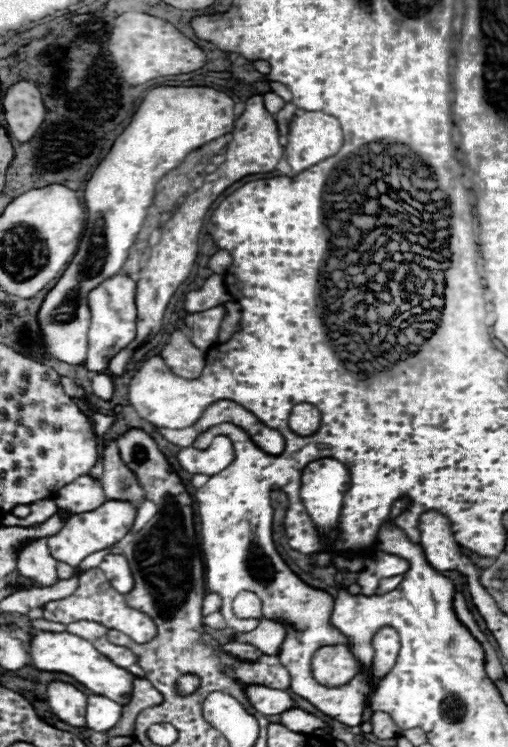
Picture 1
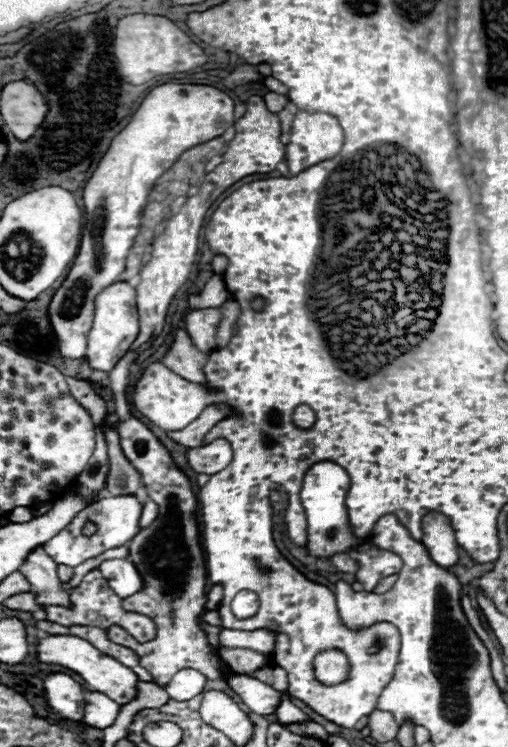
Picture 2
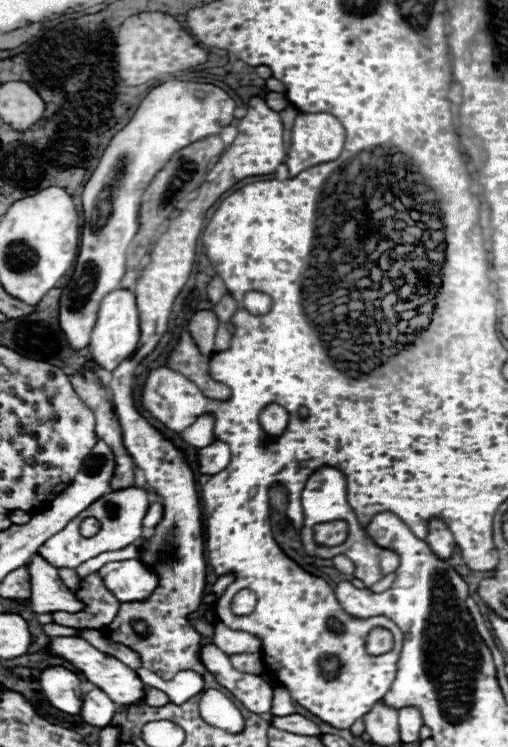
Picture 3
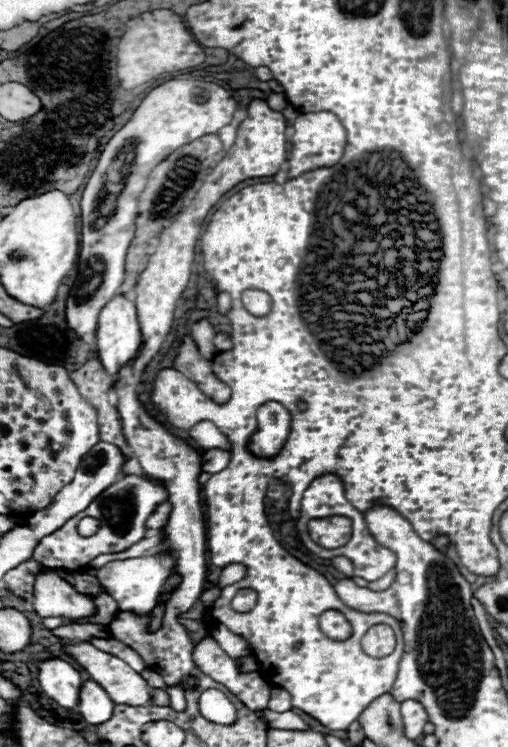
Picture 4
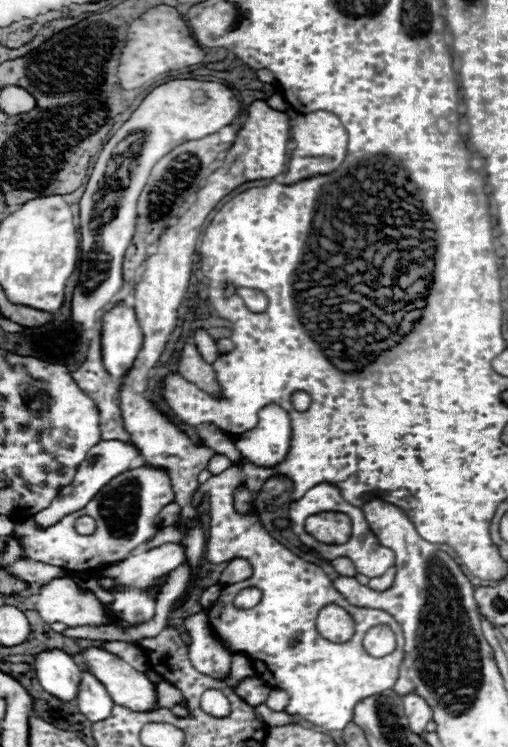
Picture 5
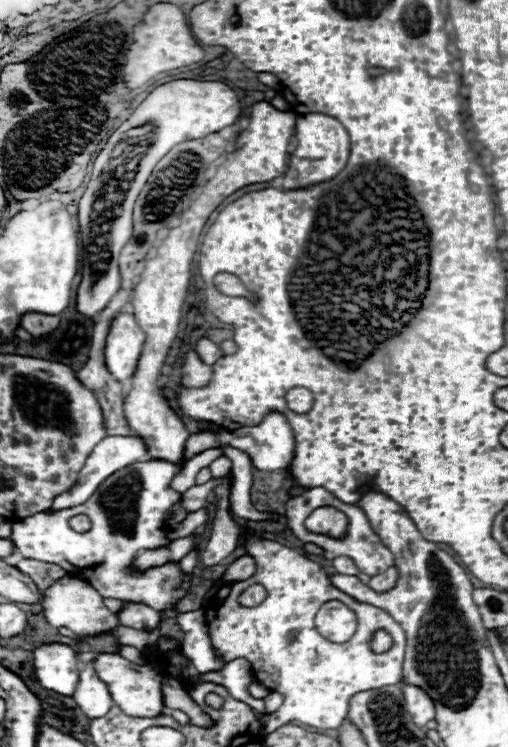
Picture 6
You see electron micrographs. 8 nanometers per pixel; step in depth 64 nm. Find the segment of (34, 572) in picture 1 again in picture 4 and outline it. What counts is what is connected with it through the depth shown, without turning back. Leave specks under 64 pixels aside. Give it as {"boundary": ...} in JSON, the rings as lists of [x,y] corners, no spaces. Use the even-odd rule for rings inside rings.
{"boundary":[[[52,572],[36,578],[34,610],[42,618],[62,618],[68,622],[96,614],[92,596],[76,592],[72,584]]]}

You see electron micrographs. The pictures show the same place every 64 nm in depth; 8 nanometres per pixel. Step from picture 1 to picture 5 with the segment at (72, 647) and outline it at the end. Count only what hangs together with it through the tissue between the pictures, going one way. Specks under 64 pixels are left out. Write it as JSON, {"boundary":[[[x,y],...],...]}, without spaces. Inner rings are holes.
{"boundary":[[[88,648],[84,652],[84,660],[88,664],[88,670],[92,670],[92,674],[106,686],[114,704],[124,706],[132,712],[148,712],[148,710],[158,708],[156,684],[146,676],[146,672],[134,670],[128,662],[124,662],[122,658],[116,658],[116,654],[110,654],[110,652],[98,650],[98,648]]]}

